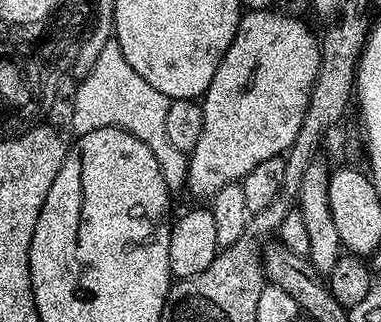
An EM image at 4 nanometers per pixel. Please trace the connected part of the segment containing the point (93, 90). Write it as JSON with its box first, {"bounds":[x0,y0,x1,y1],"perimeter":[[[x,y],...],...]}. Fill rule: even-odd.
{"bounds":[68,39,190,191],"perimeter":[[[111,39],[104,43],[100,55],[96,55],[92,71],[88,71],[88,75],[73,90],[68,124],[78,137],[88,135],[88,131],[101,129],[123,129],[136,135],[136,139],[140,139],[140,143],[144,143],[144,147],[156,155],[156,163],[160,163],[160,175],[164,175],[167,189],[182,191],[186,189],[186,181],[190,178],[190,159],[188,154],[171,143],[166,134],[170,102],[171,98],[156,91],[148,79],[136,75],[132,63],[124,59],[124,51],[120,51],[118,40]]]}

